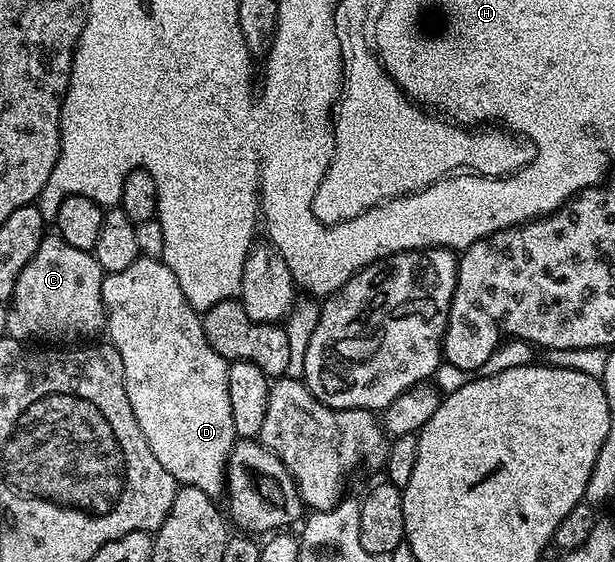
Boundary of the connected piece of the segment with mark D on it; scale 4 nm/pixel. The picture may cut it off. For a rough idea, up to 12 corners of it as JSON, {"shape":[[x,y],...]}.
{"shape":[[174,271],[105,273],[107,340],[154,459],[219,498],[229,362]]}

